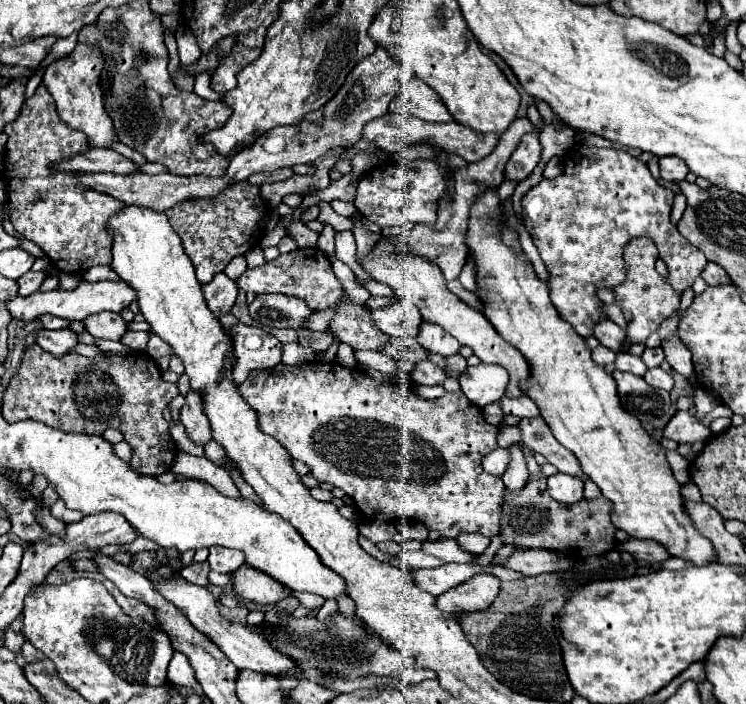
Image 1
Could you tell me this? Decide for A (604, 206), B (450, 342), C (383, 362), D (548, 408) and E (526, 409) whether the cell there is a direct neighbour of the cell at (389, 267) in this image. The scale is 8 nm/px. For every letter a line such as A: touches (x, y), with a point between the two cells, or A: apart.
A: apart
B: touches (444, 330)
C: apart
D: touches (516, 348)
E: touches (515, 397)

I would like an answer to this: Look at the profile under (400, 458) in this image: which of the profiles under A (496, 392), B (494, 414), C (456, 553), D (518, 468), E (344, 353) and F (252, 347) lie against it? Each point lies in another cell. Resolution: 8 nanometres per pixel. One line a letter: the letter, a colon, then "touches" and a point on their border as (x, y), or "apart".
A: touches (470, 401)
B: touches (486, 420)
C: touches (449, 538)
D: touches (503, 483)
E: touches (344, 366)
F: touches (258, 368)

